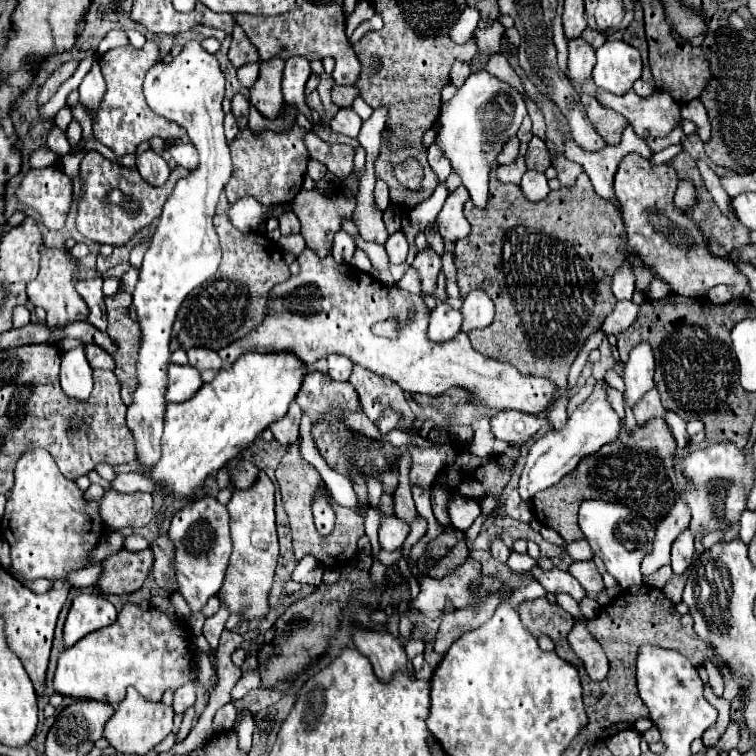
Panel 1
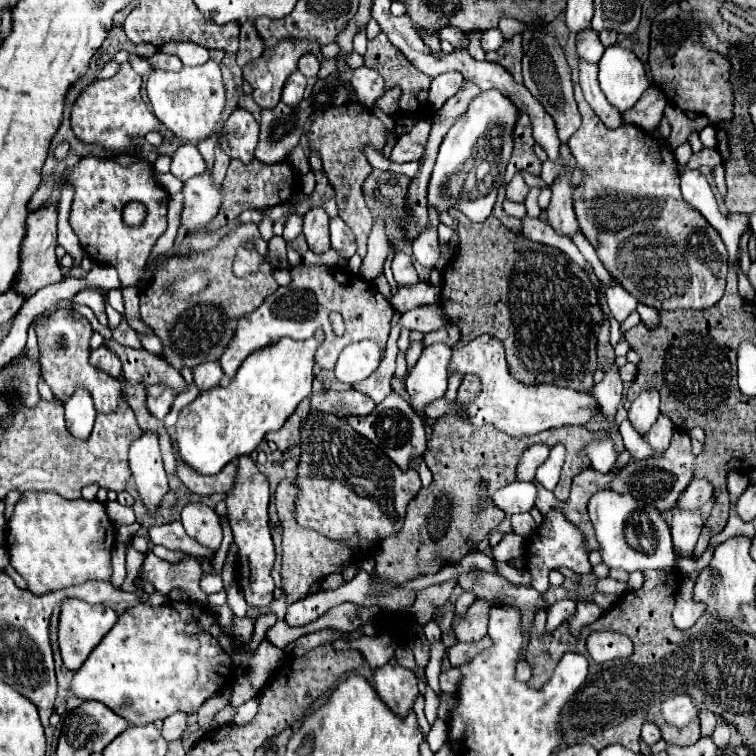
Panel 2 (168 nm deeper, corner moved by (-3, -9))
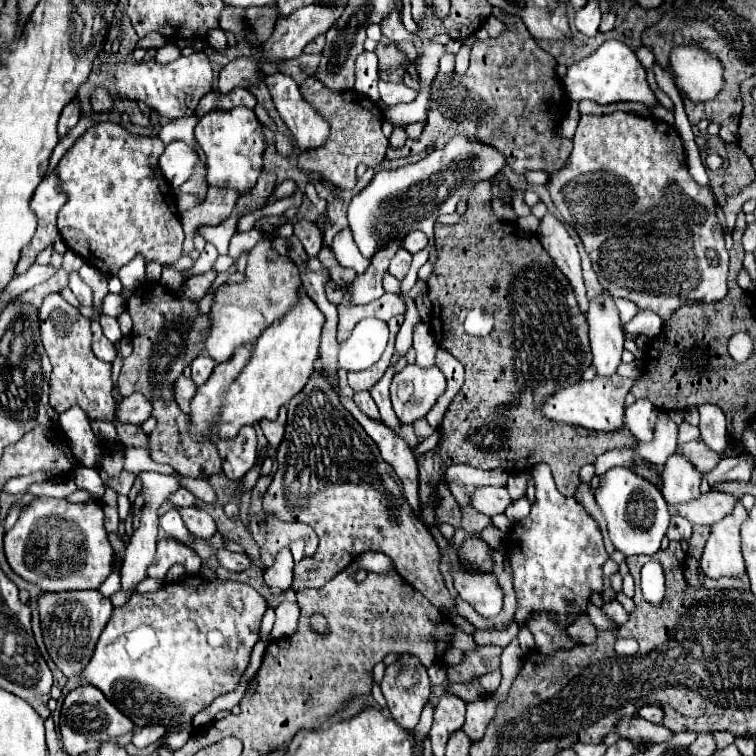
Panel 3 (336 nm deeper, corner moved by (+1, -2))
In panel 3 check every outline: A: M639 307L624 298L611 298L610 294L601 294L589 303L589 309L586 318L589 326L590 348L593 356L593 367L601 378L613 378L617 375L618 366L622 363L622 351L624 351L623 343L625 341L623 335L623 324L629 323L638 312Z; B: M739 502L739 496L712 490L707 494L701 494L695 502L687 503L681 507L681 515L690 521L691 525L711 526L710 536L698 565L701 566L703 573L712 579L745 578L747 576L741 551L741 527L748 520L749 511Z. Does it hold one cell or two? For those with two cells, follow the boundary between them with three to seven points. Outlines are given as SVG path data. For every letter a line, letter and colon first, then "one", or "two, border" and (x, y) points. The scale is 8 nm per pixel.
A: two, border (613, 298), (612, 302), (616, 314), (623, 323)
B: two, border (739, 503), (729, 514), (711, 526)

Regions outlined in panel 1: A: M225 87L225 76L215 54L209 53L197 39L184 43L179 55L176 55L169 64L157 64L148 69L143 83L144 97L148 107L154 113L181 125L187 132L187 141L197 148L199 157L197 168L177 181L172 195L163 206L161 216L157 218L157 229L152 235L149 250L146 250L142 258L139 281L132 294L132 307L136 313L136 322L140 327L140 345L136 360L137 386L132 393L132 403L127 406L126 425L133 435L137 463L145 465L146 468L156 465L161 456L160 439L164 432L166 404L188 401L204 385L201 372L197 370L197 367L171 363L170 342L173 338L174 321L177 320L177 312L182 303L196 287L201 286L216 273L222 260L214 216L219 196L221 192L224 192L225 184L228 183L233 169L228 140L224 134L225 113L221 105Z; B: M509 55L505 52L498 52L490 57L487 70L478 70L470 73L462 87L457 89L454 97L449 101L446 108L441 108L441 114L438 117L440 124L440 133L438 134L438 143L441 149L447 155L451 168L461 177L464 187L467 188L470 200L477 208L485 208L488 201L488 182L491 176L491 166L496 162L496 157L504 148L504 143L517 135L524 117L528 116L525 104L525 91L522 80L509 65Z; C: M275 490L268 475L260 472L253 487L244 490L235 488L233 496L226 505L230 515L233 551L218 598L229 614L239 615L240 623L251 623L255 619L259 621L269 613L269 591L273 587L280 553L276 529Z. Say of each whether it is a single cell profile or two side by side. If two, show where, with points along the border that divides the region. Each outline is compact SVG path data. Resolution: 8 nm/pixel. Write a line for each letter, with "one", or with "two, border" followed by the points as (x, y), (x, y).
A: two, border (171, 363), (167, 368), (167, 383), (164, 392), (164, 397), (168, 401)
B: two, border (486, 71), (508, 82), (524, 95)
C: one

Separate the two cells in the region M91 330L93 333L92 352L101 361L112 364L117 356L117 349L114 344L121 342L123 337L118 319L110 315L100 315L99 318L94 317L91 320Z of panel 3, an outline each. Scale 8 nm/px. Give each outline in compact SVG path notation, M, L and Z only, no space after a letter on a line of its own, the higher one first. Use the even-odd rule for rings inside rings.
M100 315L97 320L100 322L104 336L109 339L110 342L115 344L122 341L121 338L123 337L123 333L116 317Z
M96 317L91 320L91 330L93 333L91 342L92 352L98 359L101 359L101 361L112 364L116 359L117 349L114 344L104 336L103 329Z

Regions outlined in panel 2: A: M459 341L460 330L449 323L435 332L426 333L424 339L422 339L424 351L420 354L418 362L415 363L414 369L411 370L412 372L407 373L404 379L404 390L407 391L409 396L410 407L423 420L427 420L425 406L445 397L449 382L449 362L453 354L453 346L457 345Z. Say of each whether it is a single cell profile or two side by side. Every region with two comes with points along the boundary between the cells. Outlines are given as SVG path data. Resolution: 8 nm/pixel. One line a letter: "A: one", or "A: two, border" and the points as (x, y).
A: two, border (452, 347), (443, 342), (435, 341), (424, 349)

